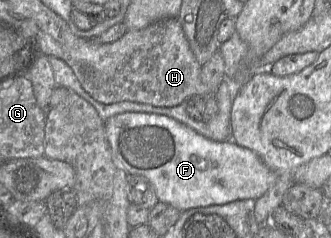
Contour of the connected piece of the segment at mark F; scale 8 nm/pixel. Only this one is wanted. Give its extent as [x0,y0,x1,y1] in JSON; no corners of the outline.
[105,112,275,212]

